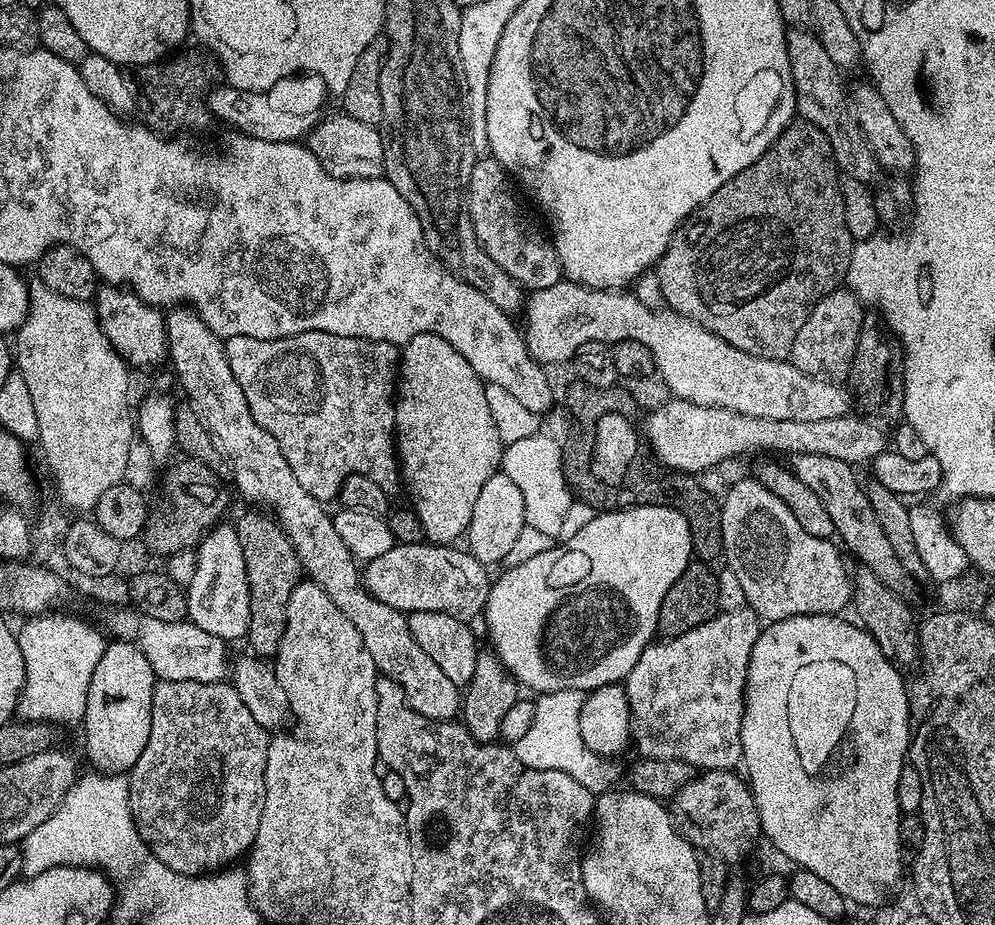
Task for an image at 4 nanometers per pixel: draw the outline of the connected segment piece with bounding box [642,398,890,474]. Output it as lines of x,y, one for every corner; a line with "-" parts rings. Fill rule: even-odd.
668,398
665,404
660,404
648,417
644,420
644,428
642,426
642,436
646,441
648,439
648,444
652,447
652,452
665,464
668,470
673,472
684,472
691,474
701,474
707,468
712,468
715,464
720,464
723,460
732,460
735,456
744,456
747,452
766,452
770,454
776,454
772,452
788,452
792,456
797,456
798,454
826,454
826,458
838,458
842,462
853,466
861,466
860,464
867,465
875,458
878,454
882,454
889,447
890,436
886,431
884,433
885,425
881,421
875,418
869,418
863,414
849,414
847,416
839,416
838,418
821,418
818,422
794,422
793,420
775,420
774,418
754,418
753,416
747,416
746,414
738,414
734,410
729,408
715,408
714,406
700,406
698,404
691,404
685,400
677,400
675,398

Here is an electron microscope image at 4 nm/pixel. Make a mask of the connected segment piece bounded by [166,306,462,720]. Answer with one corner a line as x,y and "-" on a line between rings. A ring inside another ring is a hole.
191,306
173,307
167,313
166,323
168,325
170,365
172,364
177,378
180,379
181,390
188,395
185,396
187,403
192,404
198,410
202,422
210,430
219,451
223,455
224,452
228,455
228,464
232,467
233,481
231,480
231,483
234,488
234,483
236,483
237,490
252,503
249,505
267,510
279,522
280,529
290,538
290,542
298,554
303,575
311,583
322,586
322,590
326,590
326,594
330,594
334,606
338,606
338,610
342,610
342,614
346,614
346,618
350,618
354,630
358,630
358,634
362,634
362,642
366,642
366,650
370,650
370,658
374,658
377,673
383,679
395,682
402,690
408,705
414,710
418,710
418,714
431,720
456,720
462,712
461,689
454,682
450,682
450,678
446,678
446,674
442,674
439,666
430,662
430,654
426,654
426,650
422,650
422,646
418,646
418,642
414,642
414,636
408,629
407,615
394,610
394,606
386,606
386,602
378,602
378,598
374,598
364,587
361,565
356,557
350,554
350,550
346,550
346,542
342,542
338,530
334,530
332,516
324,509
327,507
321,500
314,498
314,494
306,494
302,482
298,482
298,478
294,478
294,470
290,470
290,462
286,462
286,458
282,454
282,446
278,446
274,434
262,430
262,426
258,426
258,422
254,422
254,414
250,414
246,394
242,394
242,386
238,386
238,378
234,378
234,370
230,370
230,362
226,358
222,337
214,334
214,330
210,330
210,326

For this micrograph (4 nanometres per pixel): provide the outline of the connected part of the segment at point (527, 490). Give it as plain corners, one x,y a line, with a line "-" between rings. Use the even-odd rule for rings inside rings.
539,432
505,445
501,471
522,491
525,525
542,534
559,537
563,519
574,502
574,496
563,472
562,444
-
524,452
524,456
520,456

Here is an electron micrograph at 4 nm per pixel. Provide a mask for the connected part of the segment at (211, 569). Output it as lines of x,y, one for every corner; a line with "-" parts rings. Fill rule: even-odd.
221,522
206,532
194,549
198,566
194,578
186,585
188,619
198,630
214,634
225,642
243,641
250,626
250,594
246,578
246,558
242,558
242,546
231,523

